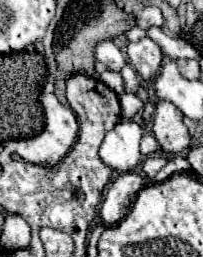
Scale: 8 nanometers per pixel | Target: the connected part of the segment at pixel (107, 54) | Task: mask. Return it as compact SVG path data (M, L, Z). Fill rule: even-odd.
M106 39L96 45L96 61L102 61L110 71L120 71L126 63L122 51L112 39Z

